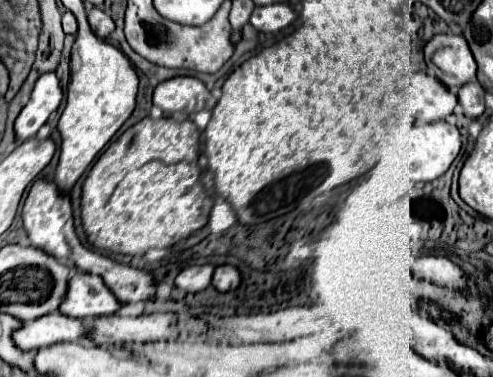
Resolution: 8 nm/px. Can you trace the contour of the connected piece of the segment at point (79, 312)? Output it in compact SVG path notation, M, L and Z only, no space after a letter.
M80 273L70 279L66 299L62 301L60 311L72 317L90 319L102 315L118 313L122 303L114 297L114 293L98 279L96 275Z

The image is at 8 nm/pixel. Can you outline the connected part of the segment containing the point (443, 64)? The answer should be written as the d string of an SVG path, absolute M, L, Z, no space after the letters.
M434 35L424 47L424 57L442 73L452 75L440 77L446 85L460 87L476 79L476 61L462 35Z

